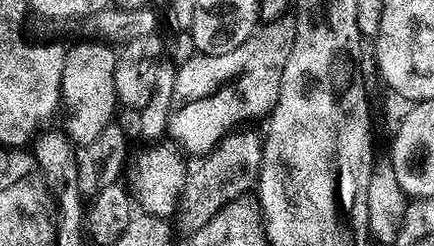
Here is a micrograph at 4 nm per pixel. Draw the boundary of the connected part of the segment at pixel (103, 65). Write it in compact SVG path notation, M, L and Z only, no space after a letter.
M100 39L94 41L80 41L73 49L69 48L64 55L64 66L62 67L62 87L60 97L62 100L62 117L64 113L63 132L67 133L69 141L77 146L83 147L94 143L98 139L102 127L113 124L112 117L118 110L116 92L114 91L114 67L118 56L117 50L111 44Z

